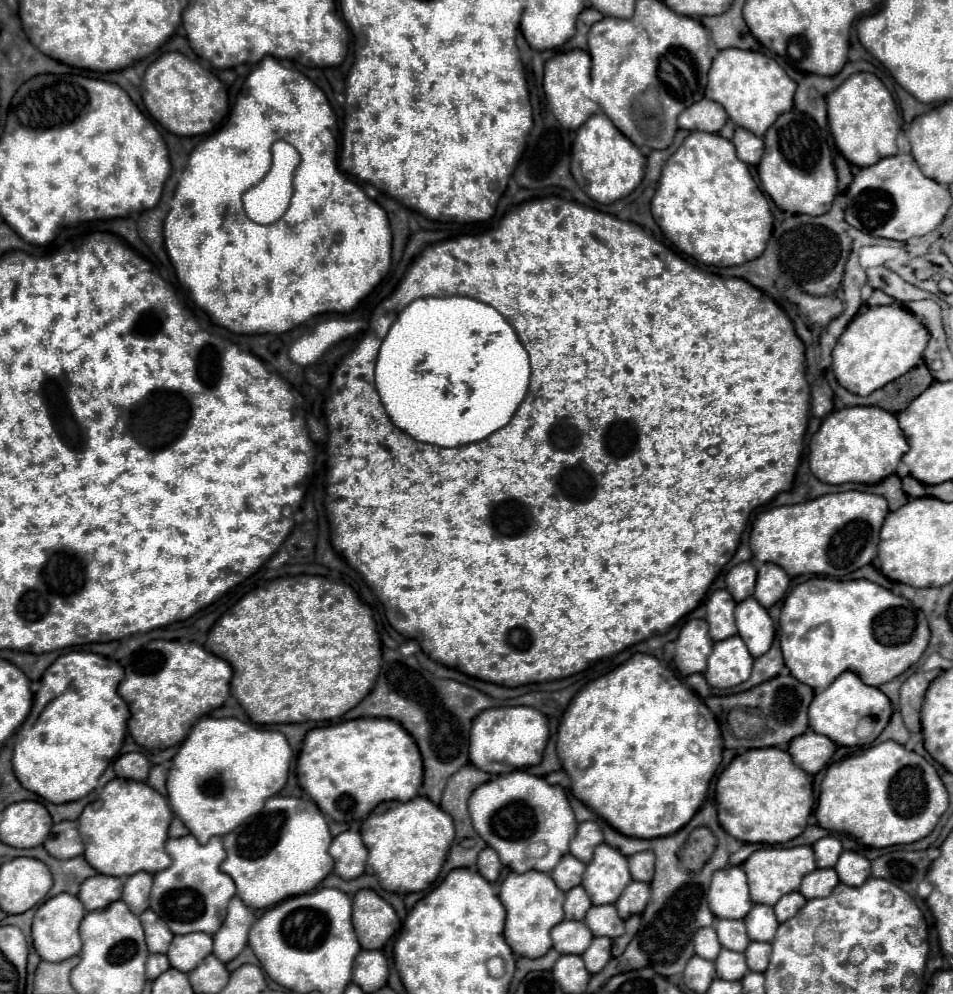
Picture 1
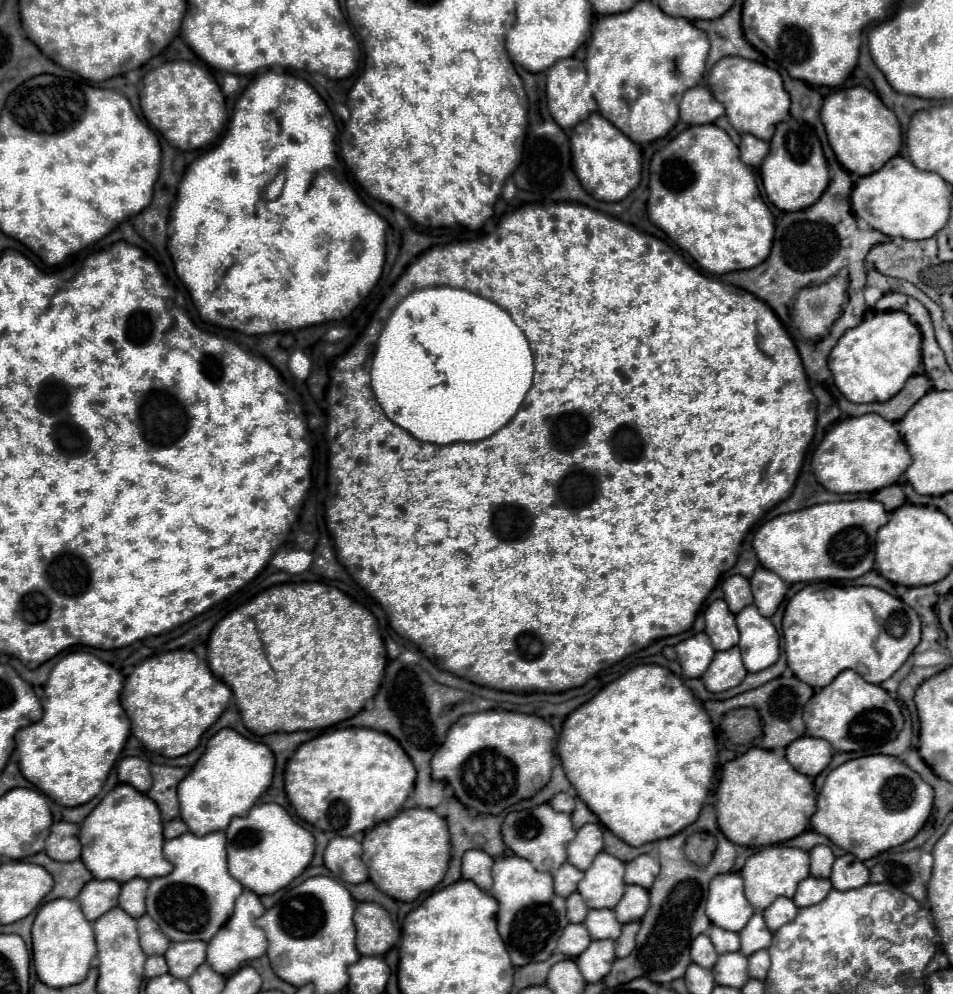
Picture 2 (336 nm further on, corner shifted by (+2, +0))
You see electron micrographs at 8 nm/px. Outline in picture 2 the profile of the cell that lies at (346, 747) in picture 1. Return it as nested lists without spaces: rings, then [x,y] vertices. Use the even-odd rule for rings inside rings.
[[[348,727],[326,731],[316,739],[302,743],[286,765],[284,789],[290,805],[300,819],[322,829],[330,837],[352,837],[358,831],[368,831],[374,825],[392,819],[410,795],[414,779],[416,769],[412,767],[412,761],[408,759],[408,755],[404,755],[404,749],[390,735],[372,729]]]

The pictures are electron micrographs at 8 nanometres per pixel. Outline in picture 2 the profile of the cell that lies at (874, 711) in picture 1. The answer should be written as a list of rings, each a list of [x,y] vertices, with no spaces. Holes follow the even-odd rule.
[[[842,671],[830,685],[818,689],[804,705],[806,735],[826,739],[836,751],[874,751],[886,741],[894,741],[902,731],[904,717],[896,699],[880,685],[864,681],[856,671]]]

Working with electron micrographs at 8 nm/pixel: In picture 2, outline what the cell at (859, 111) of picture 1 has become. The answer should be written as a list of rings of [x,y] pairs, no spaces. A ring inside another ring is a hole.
[[[850,87],[836,93],[830,93],[824,99],[820,119],[824,123],[828,143],[836,153],[836,159],[844,169],[854,175],[870,175],[878,171],[888,159],[896,157],[902,145],[902,131],[900,123],[876,93],[868,91],[866,87]]]

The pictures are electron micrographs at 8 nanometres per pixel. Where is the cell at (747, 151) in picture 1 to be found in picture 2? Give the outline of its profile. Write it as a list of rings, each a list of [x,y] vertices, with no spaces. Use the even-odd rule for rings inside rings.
[[[742,135],[742,143],[740,143],[740,153],[742,153],[742,161],[754,169],[758,169],[764,161],[764,157],[768,155],[768,143],[754,137],[754,135]]]

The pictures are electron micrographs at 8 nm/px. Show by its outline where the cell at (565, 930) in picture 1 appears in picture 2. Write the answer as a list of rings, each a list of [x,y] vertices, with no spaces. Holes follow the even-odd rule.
[[[570,923],[560,937],[558,951],[570,959],[576,959],[576,955],[580,955],[580,951],[584,951],[584,947],[588,947],[588,943],[592,943],[592,939],[590,939],[586,927]]]

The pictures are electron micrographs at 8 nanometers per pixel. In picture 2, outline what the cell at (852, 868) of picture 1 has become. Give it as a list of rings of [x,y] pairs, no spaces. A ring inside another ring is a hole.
[[[846,853],[834,861],[830,881],[832,881],[834,889],[850,891],[850,889],[866,885],[870,881],[870,871],[852,853]]]

